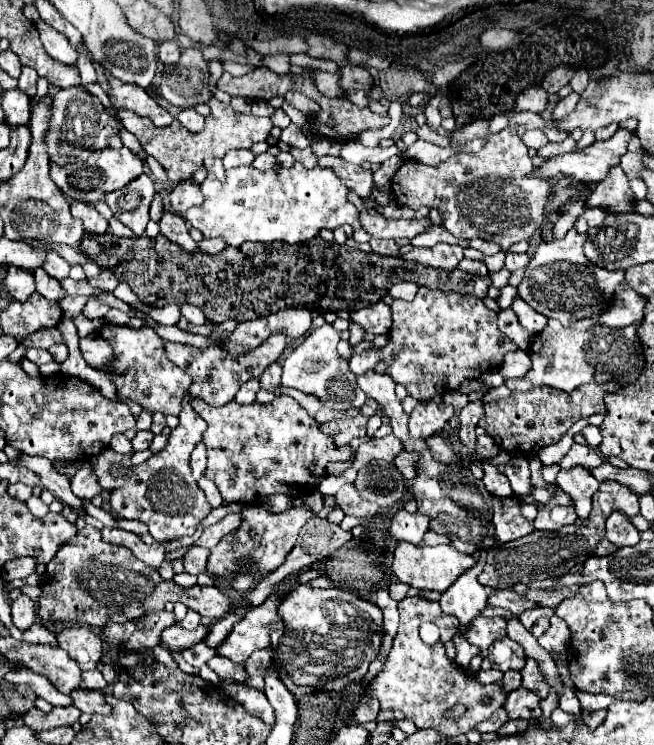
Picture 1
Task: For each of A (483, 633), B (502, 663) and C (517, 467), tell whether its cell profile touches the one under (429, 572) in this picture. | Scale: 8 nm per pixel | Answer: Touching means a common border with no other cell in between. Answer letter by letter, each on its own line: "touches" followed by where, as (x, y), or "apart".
A: apart
B: apart
C: apart

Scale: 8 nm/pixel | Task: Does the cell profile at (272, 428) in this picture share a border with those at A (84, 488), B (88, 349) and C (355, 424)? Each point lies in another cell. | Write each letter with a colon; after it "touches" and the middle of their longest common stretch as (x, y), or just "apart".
A: apart
B: apart
C: touches (330, 436)

